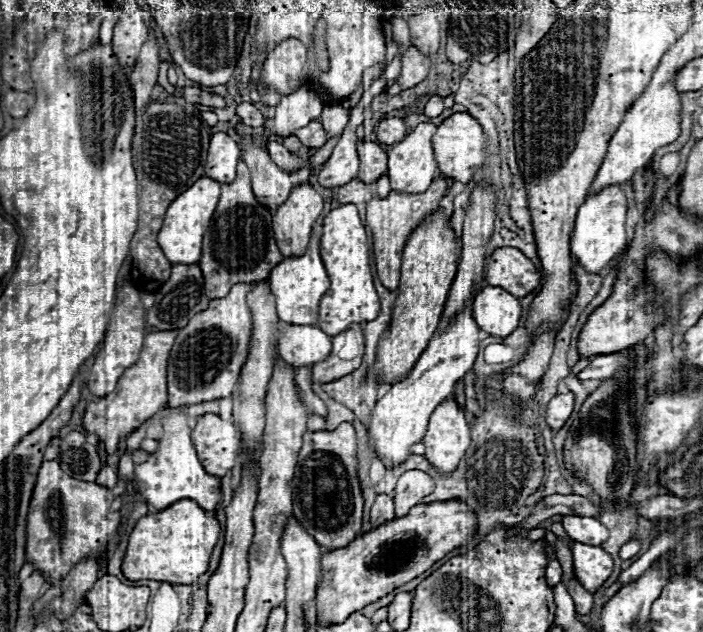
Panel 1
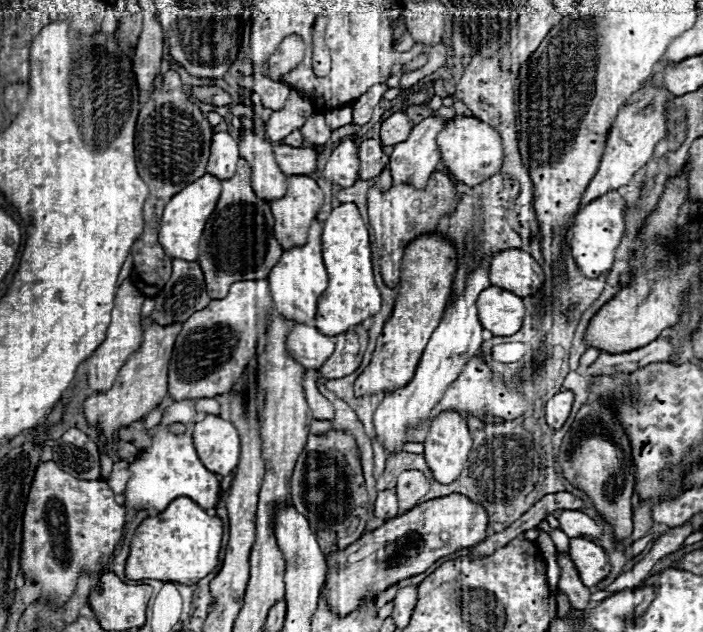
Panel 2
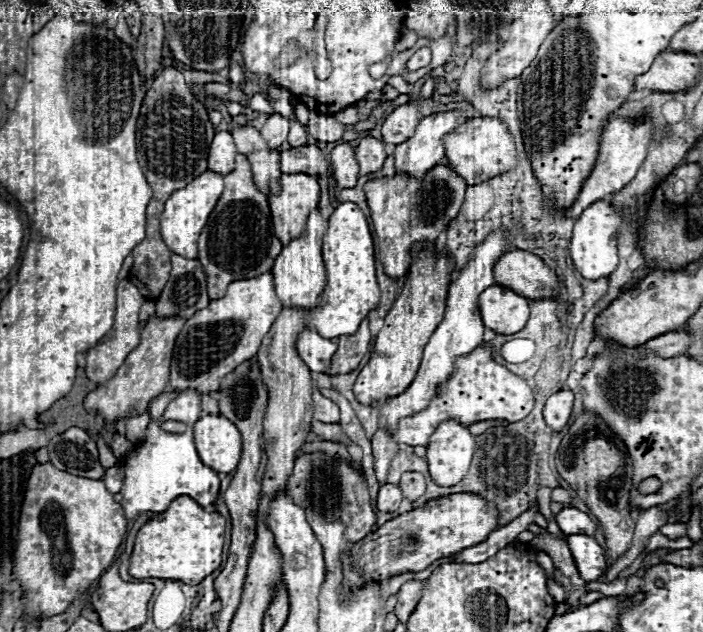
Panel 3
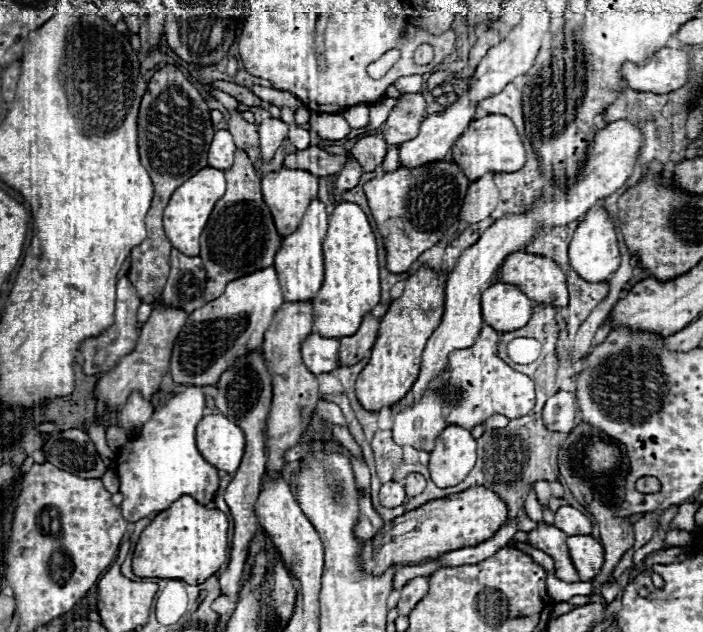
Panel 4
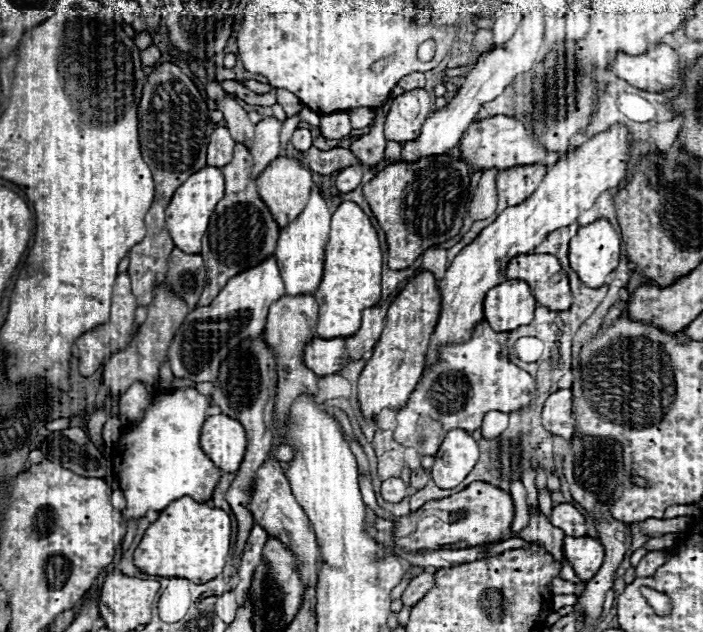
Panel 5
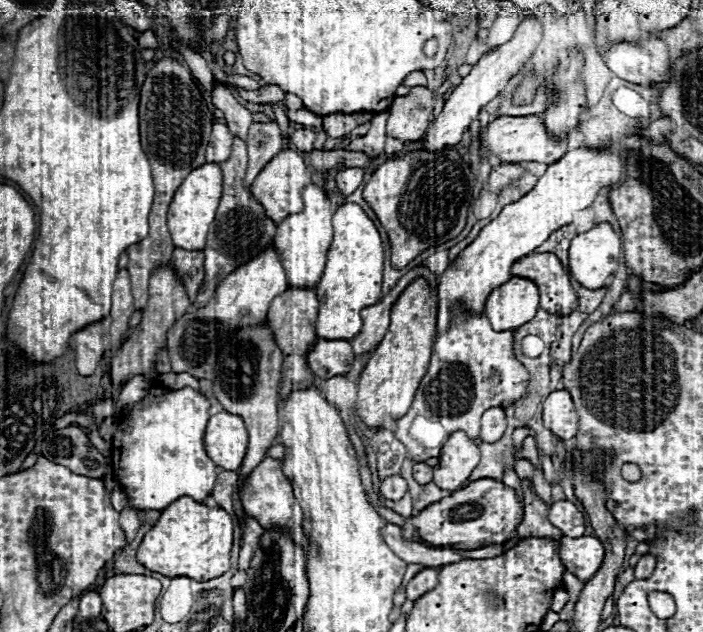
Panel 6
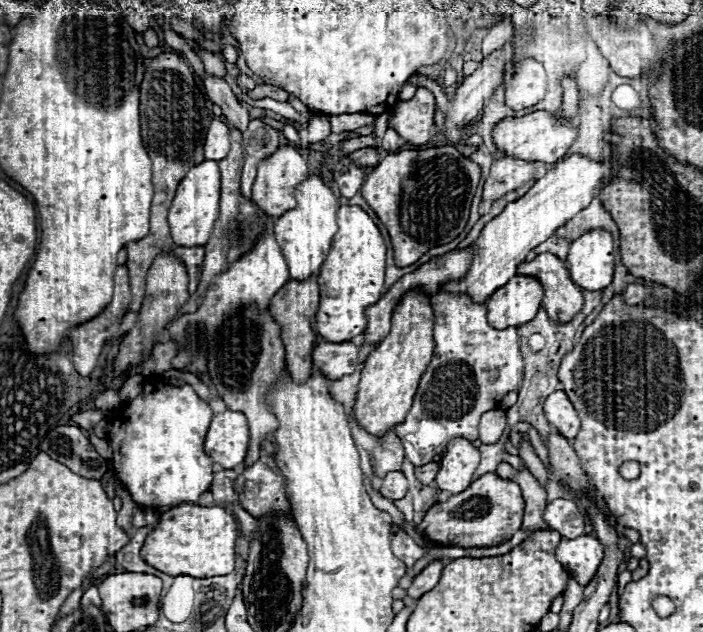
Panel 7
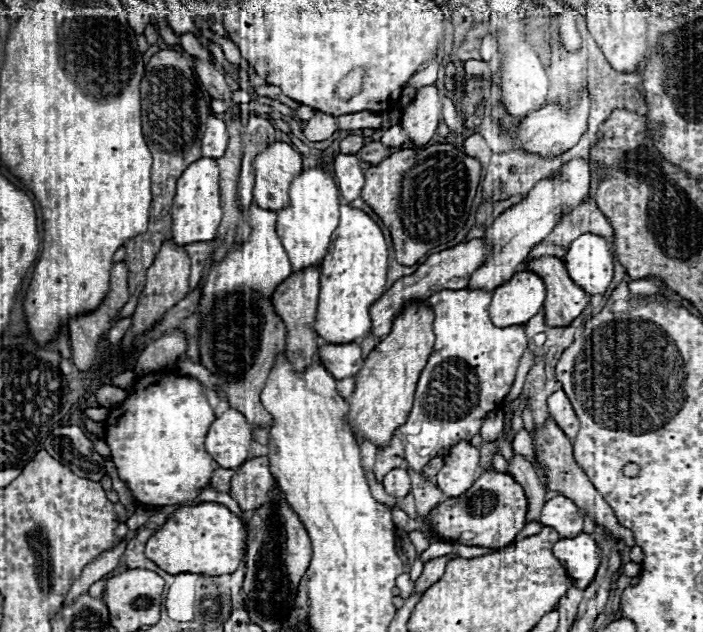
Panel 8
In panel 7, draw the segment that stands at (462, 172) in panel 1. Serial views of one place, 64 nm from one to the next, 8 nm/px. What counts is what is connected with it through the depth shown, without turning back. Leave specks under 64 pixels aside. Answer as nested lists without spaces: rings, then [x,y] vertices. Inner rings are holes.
[[[538,110],[522,118],[506,118],[498,122],[492,132],[496,146],[504,150],[506,156],[526,156],[526,160],[540,160],[546,164],[558,162],[568,152],[576,136],[578,136],[576,124],[568,124],[562,118],[558,118],[556,112],[548,112],[548,110]]]

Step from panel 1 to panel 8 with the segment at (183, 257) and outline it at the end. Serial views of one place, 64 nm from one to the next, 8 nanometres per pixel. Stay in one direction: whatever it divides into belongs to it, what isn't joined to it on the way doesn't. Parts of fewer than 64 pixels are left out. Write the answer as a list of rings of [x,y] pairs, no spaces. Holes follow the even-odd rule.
[[[200,158],[192,162],[178,180],[178,192],[172,204],[172,238],[176,244],[186,246],[194,242],[210,242],[216,238],[222,220],[220,204],[220,170],[214,158]]]

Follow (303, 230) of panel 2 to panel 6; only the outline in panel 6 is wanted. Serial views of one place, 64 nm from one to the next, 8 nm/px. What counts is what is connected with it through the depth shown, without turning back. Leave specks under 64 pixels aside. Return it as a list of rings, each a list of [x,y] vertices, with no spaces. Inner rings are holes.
[[[284,148],[280,154],[276,154],[262,170],[260,174],[256,176],[256,180],[252,182],[250,190],[254,194],[254,198],[264,206],[266,210],[266,216],[272,218],[276,224],[282,222],[288,214],[294,214],[294,212],[300,212],[302,210],[302,188],[310,184],[310,172],[304,164],[304,158],[296,152],[296,150],[290,150],[290,148]]]

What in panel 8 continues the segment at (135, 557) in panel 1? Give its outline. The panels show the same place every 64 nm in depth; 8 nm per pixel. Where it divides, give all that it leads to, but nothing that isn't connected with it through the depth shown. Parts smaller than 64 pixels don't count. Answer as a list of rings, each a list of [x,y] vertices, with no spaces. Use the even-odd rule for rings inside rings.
[[[204,502],[198,506],[180,506],[176,512],[172,512],[166,524],[146,542],[146,558],[154,560],[168,574],[192,572],[222,576],[238,568],[248,544],[250,530],[240,516],[222,504]]]

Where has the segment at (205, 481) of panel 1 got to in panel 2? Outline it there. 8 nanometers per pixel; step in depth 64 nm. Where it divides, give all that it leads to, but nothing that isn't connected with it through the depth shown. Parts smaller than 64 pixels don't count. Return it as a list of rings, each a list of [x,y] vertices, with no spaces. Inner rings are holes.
[[[190,398],[172,402],[164,412],[162,422],[152,428],[152,444],[146,450],[142,450],[140,458],[130,462],[132,476],[130,476],[126,490],[124,490],[124,496],[126,496],[124,506],[128,510],[152,508],[156,512],[162,512],[178,496],[188,496],[198,506],[202,506],[206,510],[216,506],[218,496],[220,496],[220,480],[214,472],[206,470],[206,466],[198,460],[194,444],[192,444],[192,430],[194,430],[194,422],[196,422],[196,408],[194,406],[196,406],[196,400],[190,400]],[[172,422],[184,424],[186,432],[172,434],[168,430],[168,424],[172,424]]]

